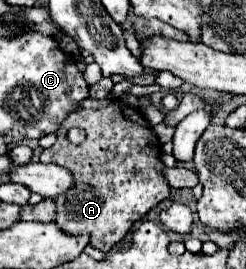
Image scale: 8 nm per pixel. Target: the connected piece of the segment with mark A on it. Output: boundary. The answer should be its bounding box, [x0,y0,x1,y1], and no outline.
[41,98,171,252]

